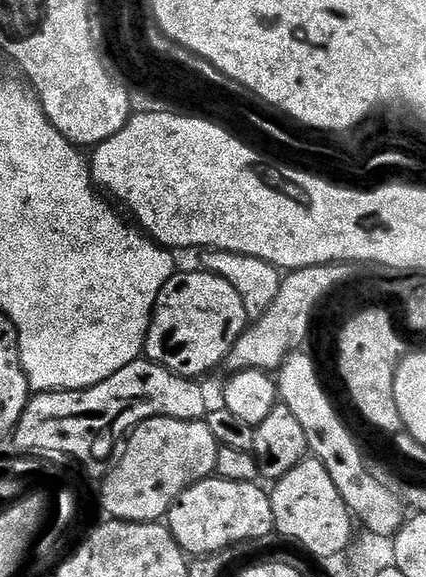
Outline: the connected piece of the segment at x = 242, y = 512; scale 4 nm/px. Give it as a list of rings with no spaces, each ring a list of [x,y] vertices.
[[[219,477],[205,478],[193,486],[188,486],[175,500],[167,515],[167,525],[173,533],[173,539],[189,556],[217,554],[233,545],[252,544],[257,537],[274,533],[273,513],[268,493],[260,490],[257,482],[236,482]]]

